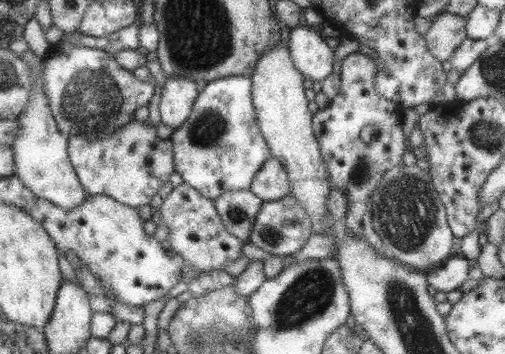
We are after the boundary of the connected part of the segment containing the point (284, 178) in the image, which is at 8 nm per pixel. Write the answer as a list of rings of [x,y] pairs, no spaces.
[[[270,156],[253,178],[249,187],[252,193],[257,194],[263,202],[278,201],[291,195],[291,183],[283,165]]]

